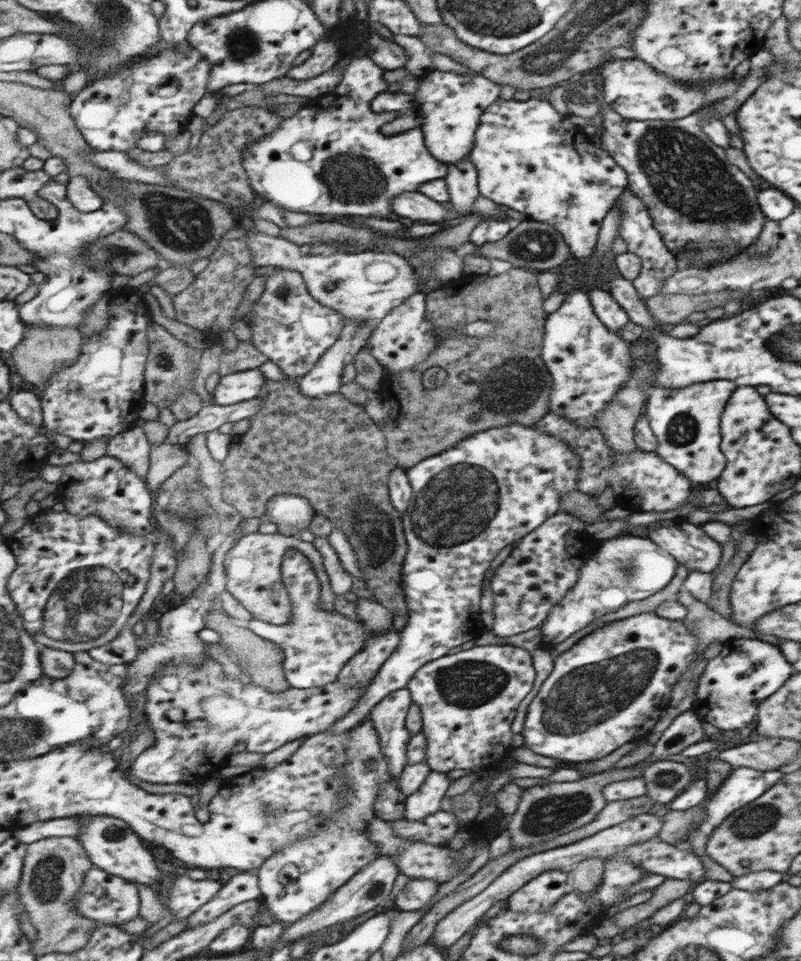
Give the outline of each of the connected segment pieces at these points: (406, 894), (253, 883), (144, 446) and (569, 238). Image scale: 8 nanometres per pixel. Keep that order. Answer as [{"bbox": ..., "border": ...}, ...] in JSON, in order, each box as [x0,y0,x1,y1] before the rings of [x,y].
[{"bbox":[394,878,441,912],"border":[[[409,878],[406,885],[394,898],[396,907],[408,912],[422,910],[424,906],[428,906],[432,902],[432,896],[436,896],[436,892],[440,888],[441,885],[432,880]]]},{"bbox":[186,871,262,929],"border":[[[242,871],[226,882],[214,899],[208,901],[198,912],[194,912],[190,918],[187,918],[186,929],[210,923],[224,916],[232,908],[262,896],[258,871]]]},{"bbox":[108,427,152,480],"border":[[[134,427],[116,435],[108,446],[108,455],[122,459],[128,467],[138,471],[140,477],[149,480],[151,472],[152,443],[143,427]]]},{"bbox":[469,96,629,258],"border":[[[537,96],[525,102],[517,102],[514,98],[500,99],[484,112],[469,157],[477,170],[480,195],[522,212],[529,220],[552,225],[562,234],[573,257],[587,258],[597,245],[604,217],[629,183],[624,167],[612,158],[612,154],[602,146],[597,148],[593,145],[590,134],[567,118],[548,101],[542,101]]]}]

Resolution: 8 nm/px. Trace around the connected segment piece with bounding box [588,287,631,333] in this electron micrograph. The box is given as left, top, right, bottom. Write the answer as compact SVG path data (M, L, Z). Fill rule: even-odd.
M598 287L590 288L588 297L590 297L596 317L613 333L618 332L628 322L631 322L624 309L620 307L620 303L616 302L610 292Z

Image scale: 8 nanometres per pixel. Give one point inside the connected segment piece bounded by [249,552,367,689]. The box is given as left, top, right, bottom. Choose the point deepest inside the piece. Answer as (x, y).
(319, 645)

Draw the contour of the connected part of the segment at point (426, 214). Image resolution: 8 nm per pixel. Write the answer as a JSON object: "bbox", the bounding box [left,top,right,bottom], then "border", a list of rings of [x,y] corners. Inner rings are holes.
{"bbox":[392,191,450,226],"border":[[[419,191],[396,196],[392,200],[392,209],[394,217],[410,223],[424,221],[446,226],[445,220],[450,216],[450,210]]]}

